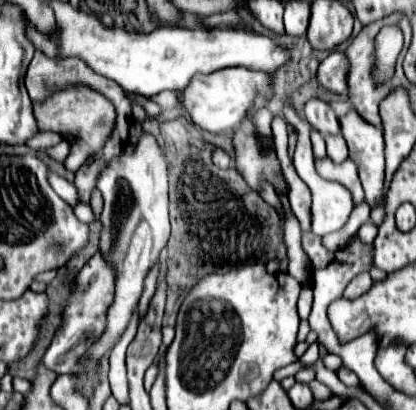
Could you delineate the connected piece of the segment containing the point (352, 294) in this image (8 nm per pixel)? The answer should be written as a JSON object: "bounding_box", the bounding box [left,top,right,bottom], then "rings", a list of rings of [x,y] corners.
{"bounding_box":[343,273,373,299],"rings":[[[361,273],[361,275],[357,275],[357,277],[347,285],[343,297],[347,297],[347,299],[357,299],[361,293],[367,293],[371,287],[373,287],[373,279],[369,277],[369,273]]]}

